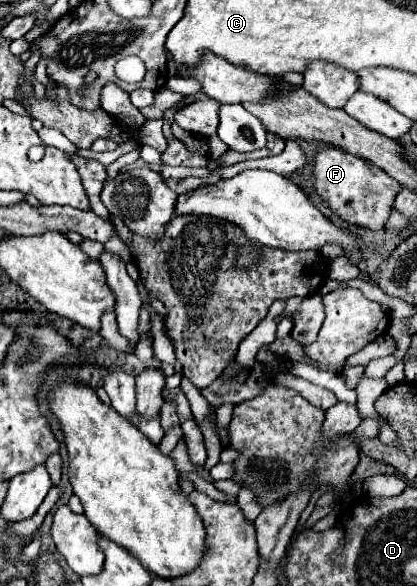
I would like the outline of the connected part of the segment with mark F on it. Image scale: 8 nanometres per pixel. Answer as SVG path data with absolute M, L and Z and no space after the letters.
M323 148L313 160L315 192L331 206L331 210L349 224L359 224L369 230L381 230L389 218L389 210L401 184L377 166L353 156L341 148Z

